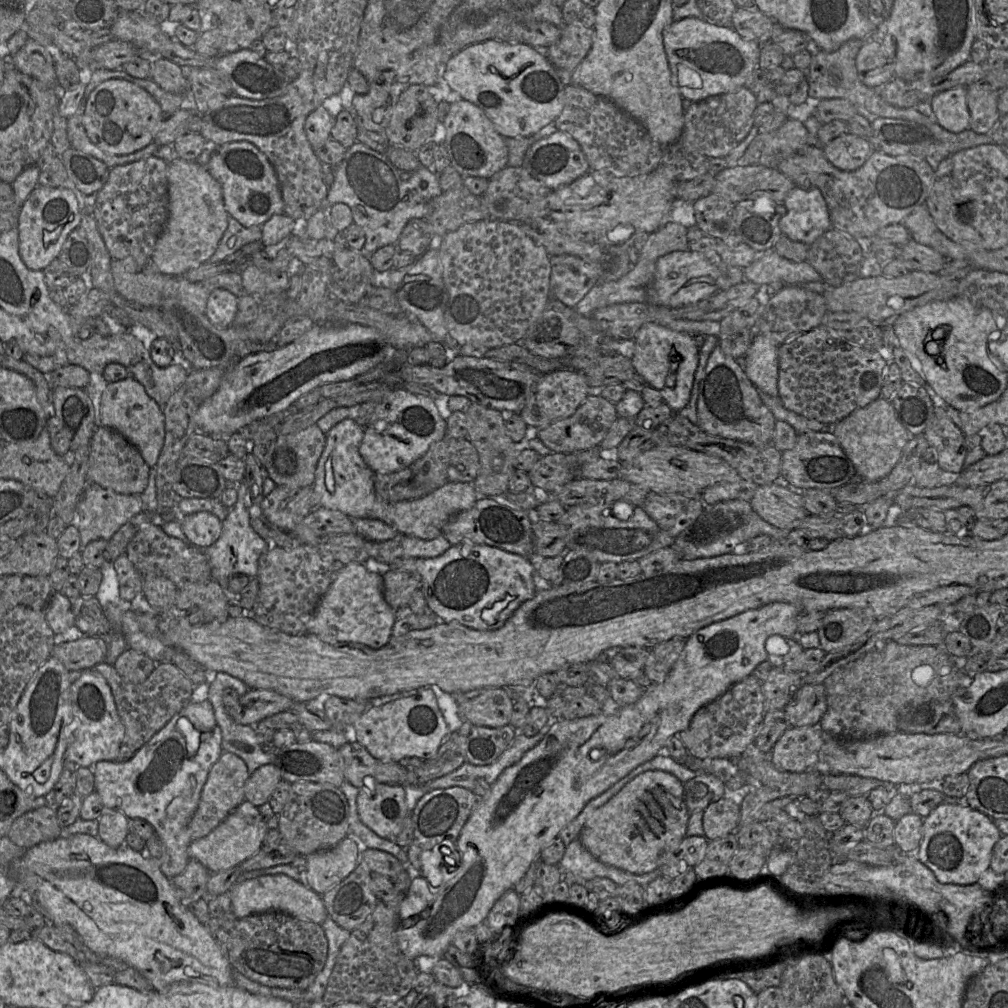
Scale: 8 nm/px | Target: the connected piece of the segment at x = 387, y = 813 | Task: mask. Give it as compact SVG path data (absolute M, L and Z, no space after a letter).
M374 784L359 789L356 804L360 820L379 837L394 839L409 815L404 785Z

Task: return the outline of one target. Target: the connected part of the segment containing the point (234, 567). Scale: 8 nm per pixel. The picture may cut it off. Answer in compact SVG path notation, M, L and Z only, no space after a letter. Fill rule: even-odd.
M244 482L230 483L237 491L237 501L229 508L229 513L222 523L222 531L217 541L210 547L202 549L207 556L211 578L216 580L227 600L237 600L240 602L241 595L229 589L228 582L232 575L242 573L249 578L256 578L258 573L258 562L260 556L268 550L268 542L261 538L251 526L251 518L254 516L254 502L247 491Z

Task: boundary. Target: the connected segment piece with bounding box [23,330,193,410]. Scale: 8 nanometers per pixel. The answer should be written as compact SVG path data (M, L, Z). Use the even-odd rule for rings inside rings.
M129 330L107 337L98 333L93 333L88 339L76 337L73 342L66 347L57 349L51 355L39 356L28 353L24 354L23 360L46 376L48 373L67 365L79 365L90 373L102 375L107 364L112 362L122 364L131 376L144 386L147 394L157 402L162 410L170 397L185 382L190 371L193 370L189 366L176 363L171 363L166 367L157 366L151 358L150 349Z

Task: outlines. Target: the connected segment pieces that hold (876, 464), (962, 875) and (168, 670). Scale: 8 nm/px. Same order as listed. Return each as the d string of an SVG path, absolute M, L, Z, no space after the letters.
M878 397L858 408L831 427L831 433L854 465L856 474L866 481L887 476L899 461L911 435L898 419L889 400Z
M964 801L941 803L923 818L923 837L914 854L934 873L940 883L970 885L977 883L982 873L990 867L993 848L1001 836L991 817L971 808Z
M106 662L97 664L94 669L106 679L111 688L118 714L124 725L123 744L135 752L191 701L194 684L170 662L157 663L147 679L138 684L123 680L113 665Z

